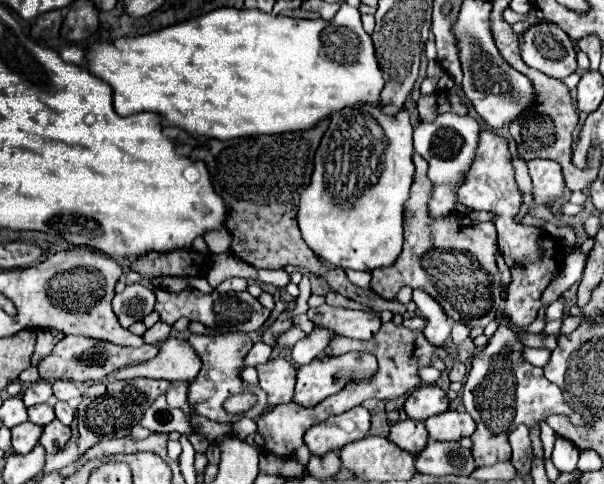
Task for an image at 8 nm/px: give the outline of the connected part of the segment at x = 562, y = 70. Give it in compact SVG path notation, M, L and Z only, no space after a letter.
M539 22L529 26L519 44L523 62L551 78L563 80L577 70L575 46L557 24Z

